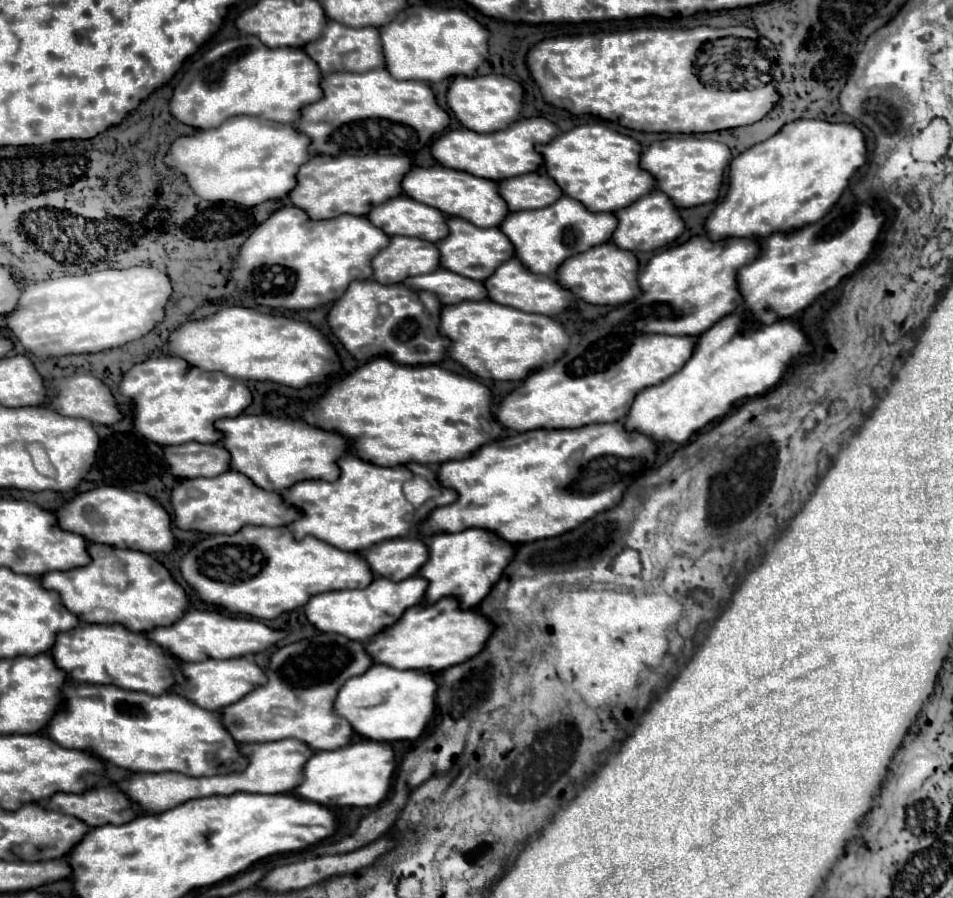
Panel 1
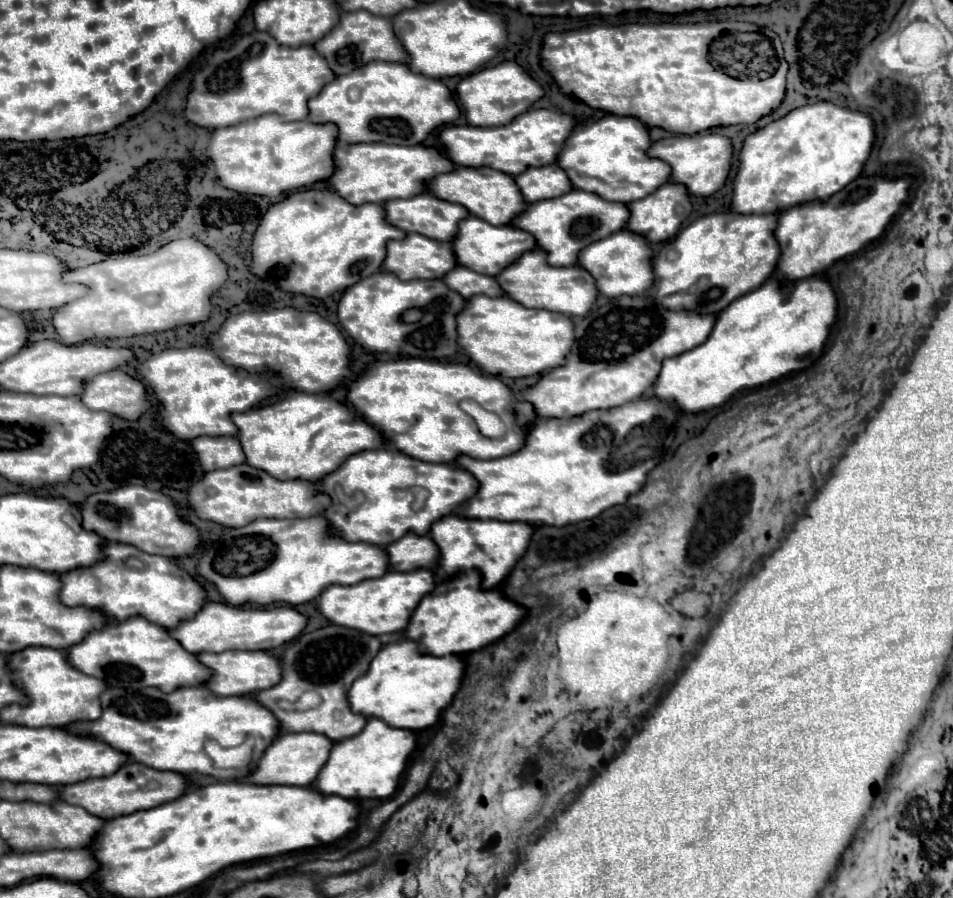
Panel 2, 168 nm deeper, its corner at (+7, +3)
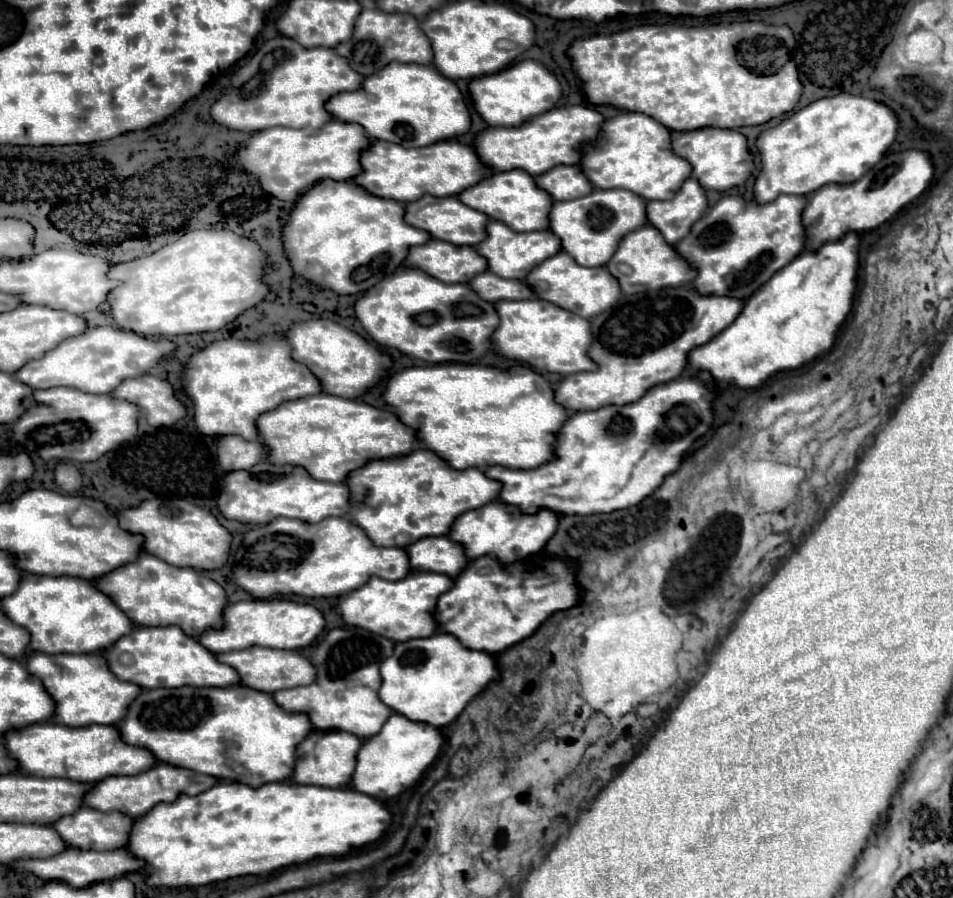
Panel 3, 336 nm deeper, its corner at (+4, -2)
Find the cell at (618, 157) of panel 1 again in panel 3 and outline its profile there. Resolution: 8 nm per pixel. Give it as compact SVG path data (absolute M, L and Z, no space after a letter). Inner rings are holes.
M619 113L619 115L615 115L613 119L609 119L601 125L601 131L599 131L595 141L583 143L577 149L583 155L581 169L593 187L597 187L597 189L629 189L645 201L671 199L677 193L679 185L691 175L691 165L683 157L677 157L671 151L669 129L659 125L653 117L643 115L643 113Z

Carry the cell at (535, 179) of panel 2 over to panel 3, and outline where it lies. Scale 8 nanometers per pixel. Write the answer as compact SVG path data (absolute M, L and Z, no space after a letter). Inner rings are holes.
M559 165L559 167L535 177L535 183L543 191L547 191L553 197L553 201L577 199L577 197L585 197L593 191L591 183L587 181L587 177L583 177L583 173L577 165L571 165L571 167Z

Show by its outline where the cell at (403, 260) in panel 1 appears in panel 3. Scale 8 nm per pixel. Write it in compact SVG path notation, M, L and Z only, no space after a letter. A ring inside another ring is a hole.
M429 239L425 245L411 247L403 265L423 269L427 275L447 283L469 283L471 277L487 269L487 261L475 251L475 247L457 247L439 239Z

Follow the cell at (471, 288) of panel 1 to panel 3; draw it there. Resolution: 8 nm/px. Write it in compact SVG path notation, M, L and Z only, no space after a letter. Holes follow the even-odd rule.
M483 271L475 275L469 281L471 289L485 301L497 303L497 301L521 301L521 299L531 299L535 297L533 291L523 283L523 281L513 281L513 279L503 279L497 277L491 271Z

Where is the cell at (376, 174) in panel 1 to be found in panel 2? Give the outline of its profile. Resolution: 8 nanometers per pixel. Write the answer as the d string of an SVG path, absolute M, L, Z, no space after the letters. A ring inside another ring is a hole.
M350 144L334 150L336 170L330 186L350 204L378 202L384 204L394 198L412 198L426 192L426 184L444 172L452 172L456 164L448 160L438 148L428 146L396 146L396 144Z

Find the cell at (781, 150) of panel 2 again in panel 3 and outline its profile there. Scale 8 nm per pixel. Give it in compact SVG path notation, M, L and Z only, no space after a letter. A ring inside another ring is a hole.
M835 95L819 99L801 111L793 113L791 117L783 119L777 127L771 127L763 131L757 139L757 149L761 155L761 171L753 185L753 201L759 205L775 201L781 193L787 195L809 195L817 189L821 189L827 183L847 185L863 177L887 151L887 147L895 141L897 135L897 117L893 111L873 99L855 97L855 95Z

